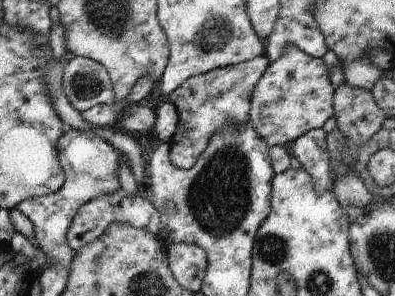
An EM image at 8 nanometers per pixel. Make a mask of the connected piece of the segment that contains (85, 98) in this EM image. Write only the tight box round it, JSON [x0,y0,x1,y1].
[62,56,115,112]

